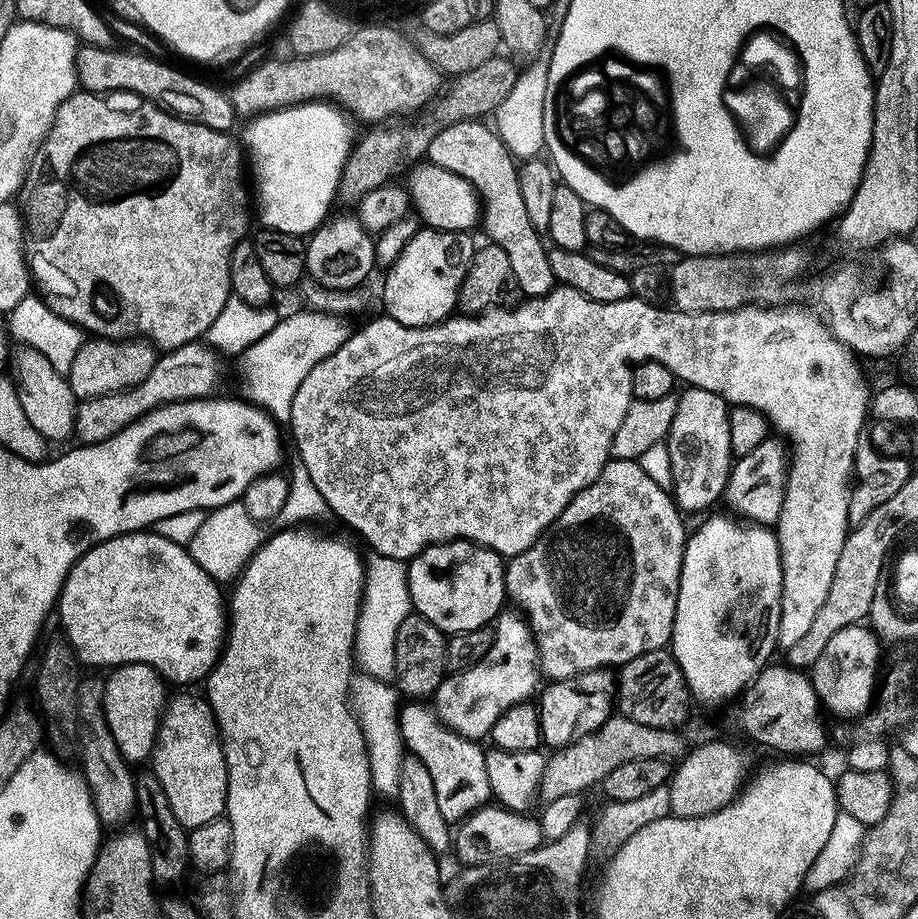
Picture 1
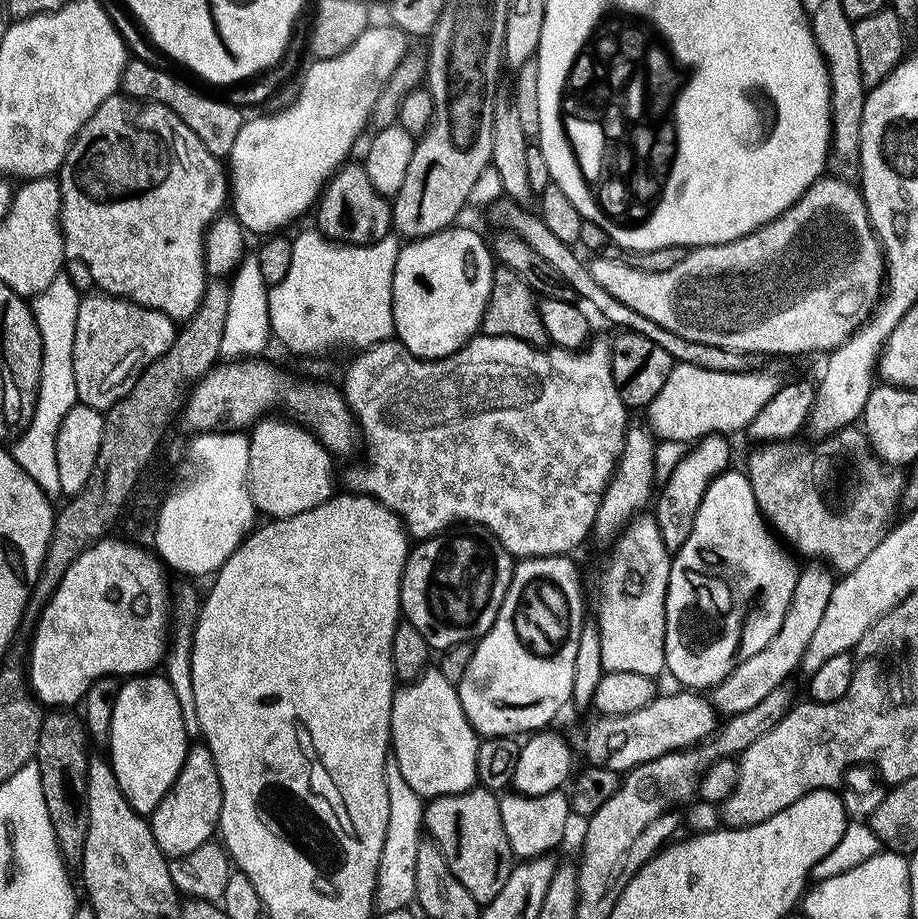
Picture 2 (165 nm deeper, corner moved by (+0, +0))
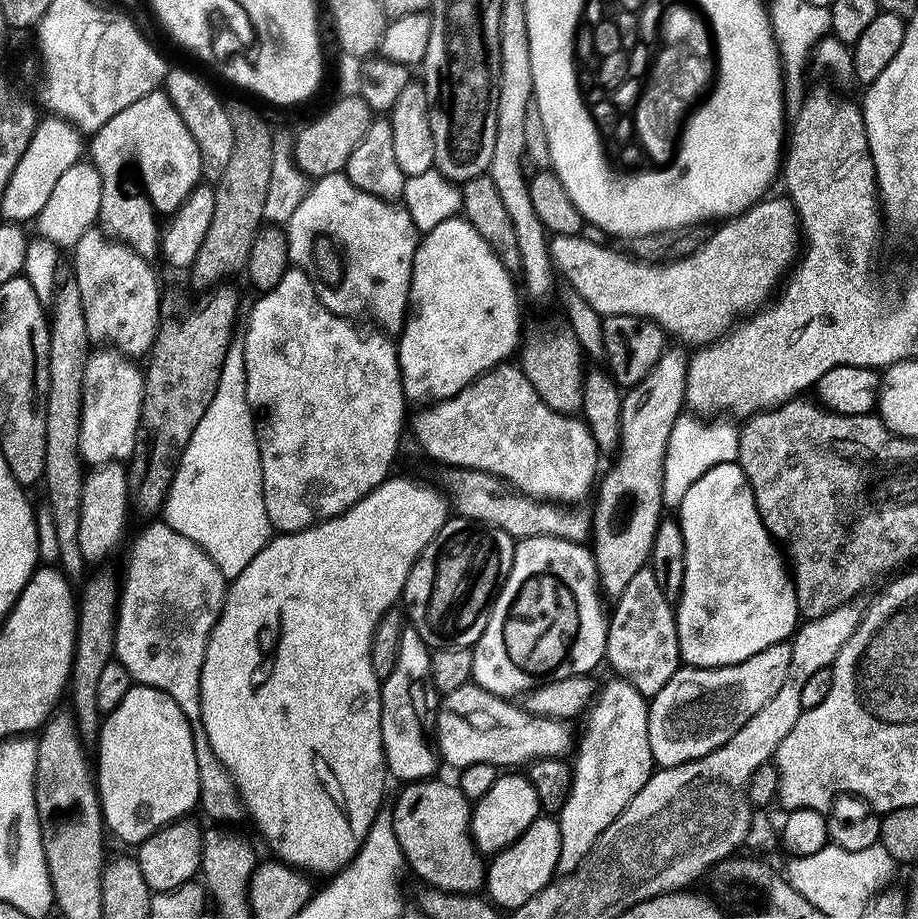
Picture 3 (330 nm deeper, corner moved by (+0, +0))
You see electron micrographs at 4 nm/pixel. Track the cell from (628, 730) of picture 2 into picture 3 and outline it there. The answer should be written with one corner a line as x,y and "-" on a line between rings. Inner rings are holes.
470,682
466,686
458,686
458,690
447,693
439,701
436,710
434,725
434,743
442,757
443,763
453,764
456,770
463,770
472,764
494,764
500,770
512,770
521,764
527,766
533,760
544,760
547,756
563,757
564,751
571,749
574,744
574,732
568,729
569,725
563,720
554,720
550,717
535,716
525,711
518,703
511,699
488,693
476,683

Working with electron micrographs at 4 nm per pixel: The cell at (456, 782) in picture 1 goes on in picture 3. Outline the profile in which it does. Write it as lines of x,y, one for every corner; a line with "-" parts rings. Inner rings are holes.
411,626
402,630
402,642
398,642
398,662
394,662
394,670
390,678
380,685
380,729
382,730
382,746
384,747
384,763
387,771
392,772
400,782
427,780
437,775
436,767
441,767
442,760
434,743
434,725
438,707
438,693
432,684
430,662
432,652
428,644

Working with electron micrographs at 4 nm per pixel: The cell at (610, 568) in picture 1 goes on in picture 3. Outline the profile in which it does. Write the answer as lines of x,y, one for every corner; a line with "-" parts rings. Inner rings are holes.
645,566
630,579
614,606
604,647
606,664
616,671
613,673
617,677
631,678
632,684
646,698
656,696
682,666
673,605
663,597
651,567

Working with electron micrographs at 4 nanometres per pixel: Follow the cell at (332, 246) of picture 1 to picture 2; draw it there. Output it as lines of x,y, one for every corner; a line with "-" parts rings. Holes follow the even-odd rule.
345,163
325,185
317,203
317,229
336,243
373,244
392,230
392,208
389,199
374,190
361,163

